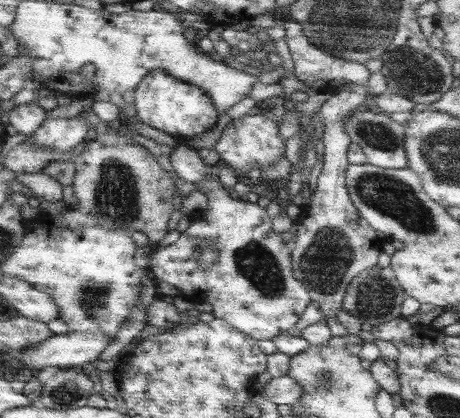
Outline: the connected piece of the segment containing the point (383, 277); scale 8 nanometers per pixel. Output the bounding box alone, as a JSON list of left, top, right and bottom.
[342,266,406,328]

